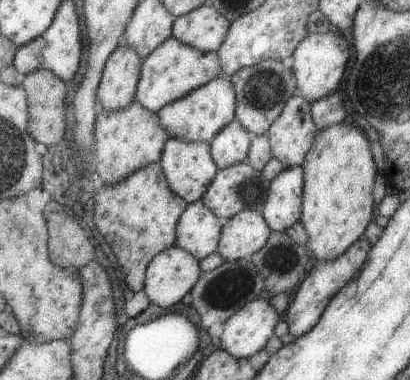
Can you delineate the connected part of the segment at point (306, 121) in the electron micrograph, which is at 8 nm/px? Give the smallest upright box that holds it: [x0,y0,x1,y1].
[265,95,317,168]

